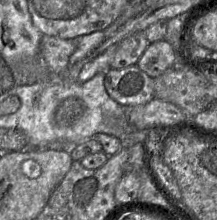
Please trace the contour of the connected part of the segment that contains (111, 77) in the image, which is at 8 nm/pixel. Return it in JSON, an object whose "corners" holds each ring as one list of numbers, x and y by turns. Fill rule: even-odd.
{"corners":[[137,65,106,70,104,85,109,96,123,107,143,105,155,98,154,79]]}

